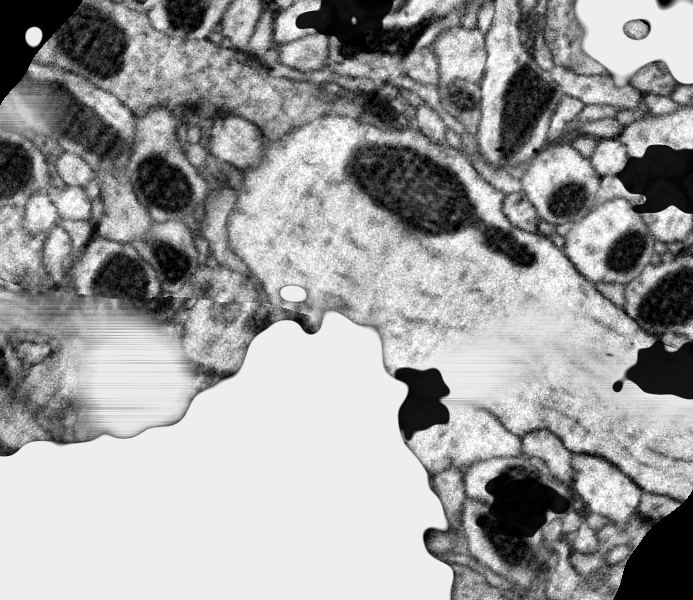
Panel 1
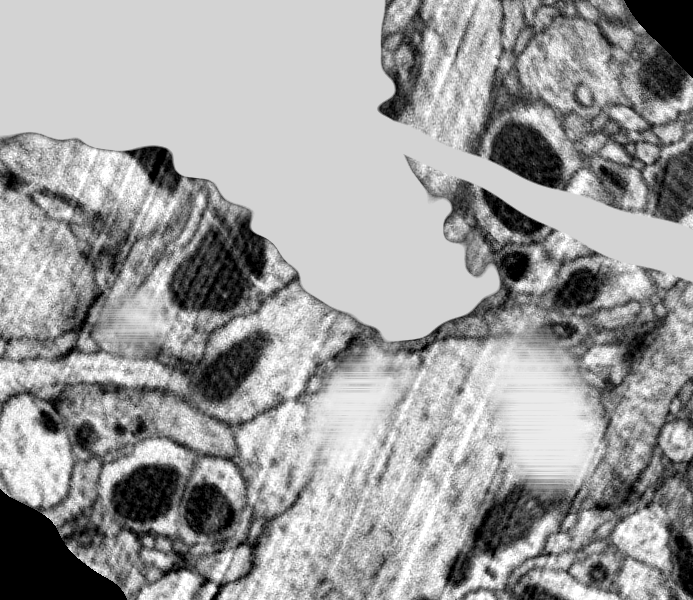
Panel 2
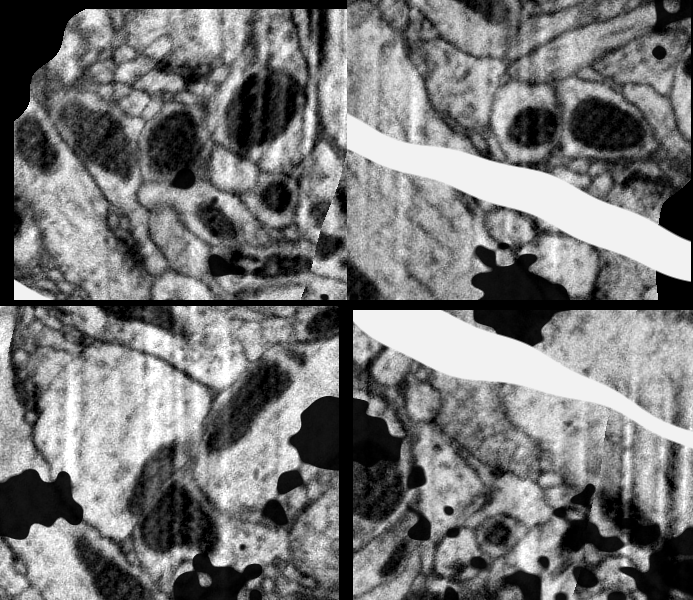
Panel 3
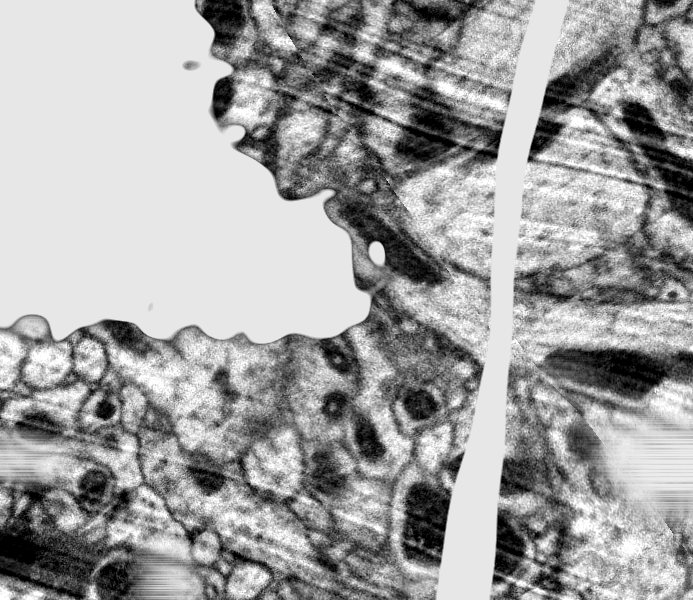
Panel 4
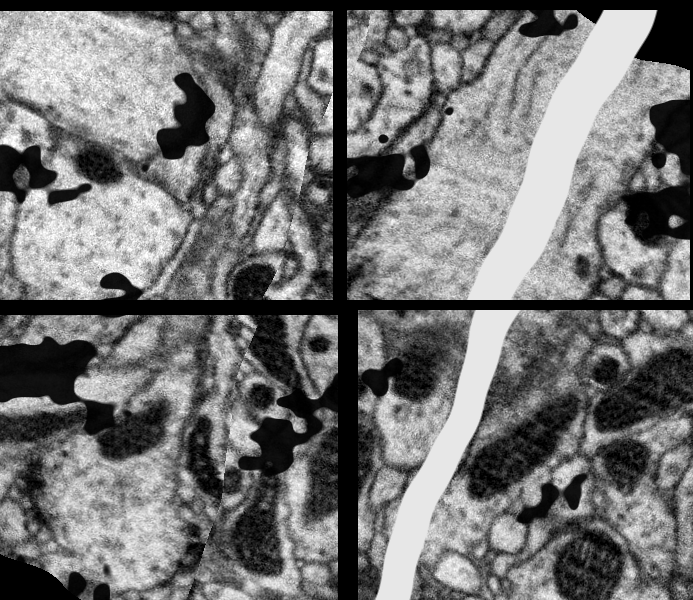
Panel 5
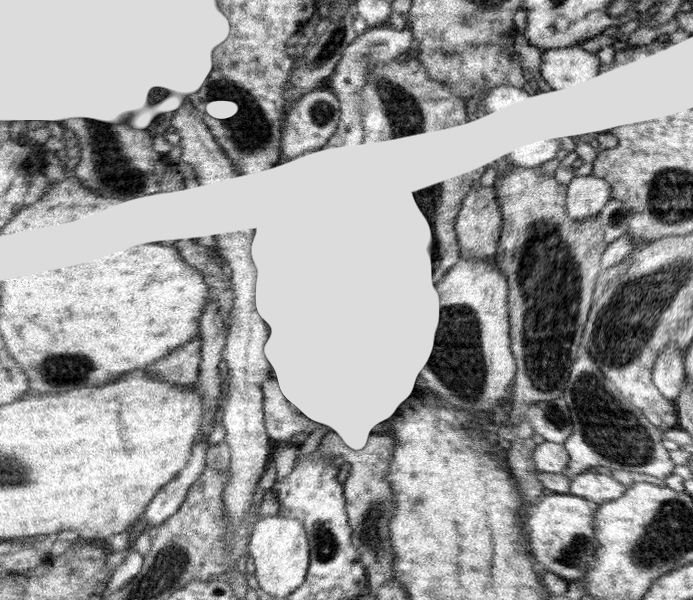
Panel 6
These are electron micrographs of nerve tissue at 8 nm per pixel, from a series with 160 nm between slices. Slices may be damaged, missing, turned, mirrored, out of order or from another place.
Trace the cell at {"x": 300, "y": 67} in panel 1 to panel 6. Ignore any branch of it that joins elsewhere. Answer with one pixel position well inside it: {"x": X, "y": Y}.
{"x": 590, "y": 195}

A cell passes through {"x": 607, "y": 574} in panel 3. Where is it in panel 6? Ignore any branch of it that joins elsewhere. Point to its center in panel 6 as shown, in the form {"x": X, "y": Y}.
{"x": 552, "y": 457}

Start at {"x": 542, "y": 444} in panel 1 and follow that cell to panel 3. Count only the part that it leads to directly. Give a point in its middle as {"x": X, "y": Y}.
{"x": 507, "y": 227}

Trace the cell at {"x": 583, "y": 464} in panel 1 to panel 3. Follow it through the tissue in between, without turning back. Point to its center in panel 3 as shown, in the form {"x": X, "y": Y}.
{"x": 569, "y": 265}

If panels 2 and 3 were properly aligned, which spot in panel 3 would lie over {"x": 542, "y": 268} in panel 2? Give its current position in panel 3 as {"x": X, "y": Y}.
{"x": 237, "y": 188}

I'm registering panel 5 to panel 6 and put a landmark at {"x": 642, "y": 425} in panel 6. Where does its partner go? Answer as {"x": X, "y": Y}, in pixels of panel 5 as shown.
{"x": 683, "y": 401}

